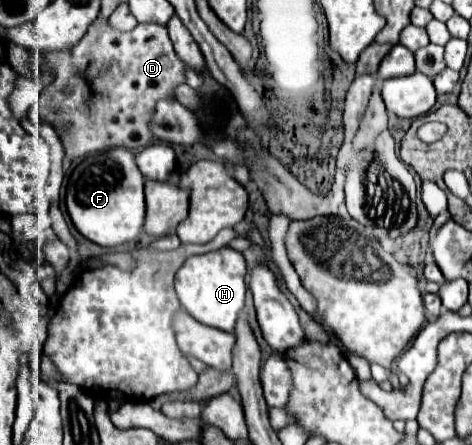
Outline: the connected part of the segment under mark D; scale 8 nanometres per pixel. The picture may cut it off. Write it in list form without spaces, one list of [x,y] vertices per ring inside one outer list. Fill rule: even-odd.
[[[97,19],[81,39],[81,45],[75,45],[69,53],[43,57],[55,73],[53,85],[43,93],[53,99],[39,99],[35,109],[45,123],[55,125],[65,121],[61,141],[71,159],[109,151],[111,147],[141,149],[157,141],[147,127],[155,103],[159,99],[171,99],[173,89],[185,81],[185,65],[173,51],[167,27],[159,23],[139,23],[129,33],[117,33],[109,29],[107,21]],[[65,87],[73,89],[73,93],[61,93]],[[57,109],[63,113],[57,115]]]

